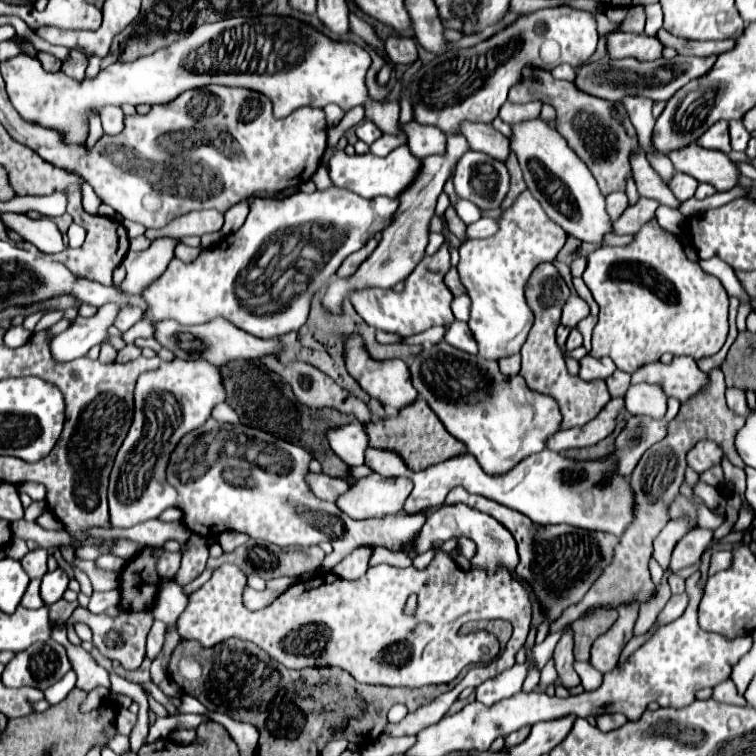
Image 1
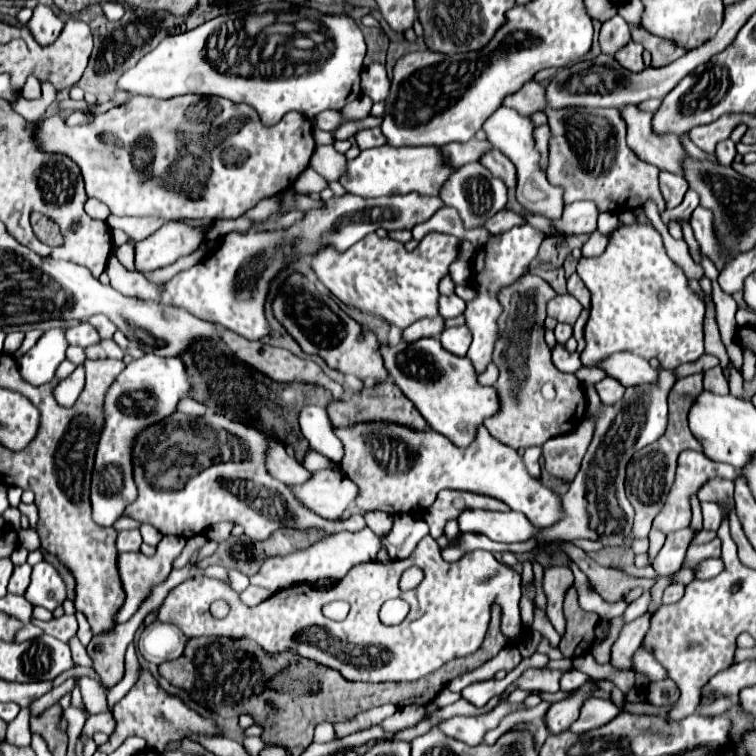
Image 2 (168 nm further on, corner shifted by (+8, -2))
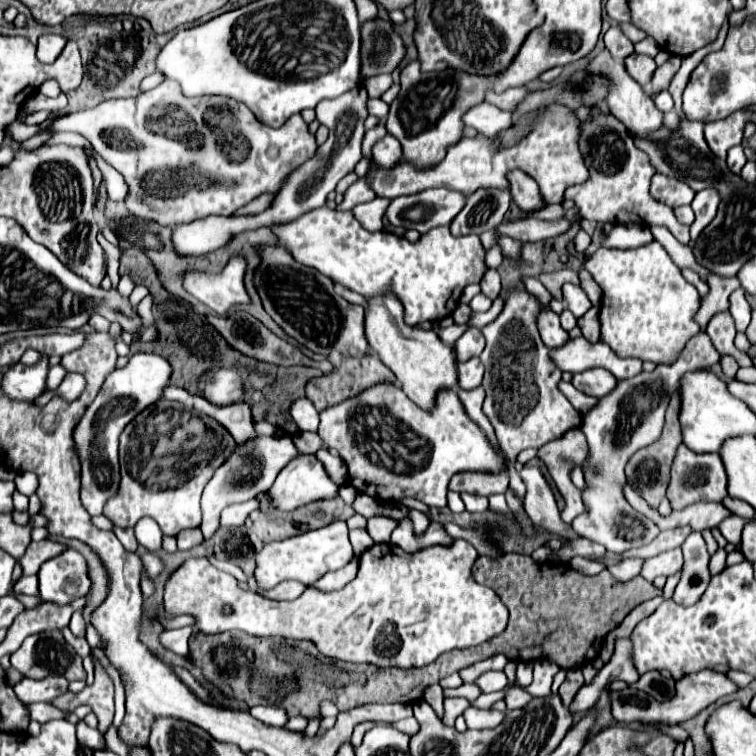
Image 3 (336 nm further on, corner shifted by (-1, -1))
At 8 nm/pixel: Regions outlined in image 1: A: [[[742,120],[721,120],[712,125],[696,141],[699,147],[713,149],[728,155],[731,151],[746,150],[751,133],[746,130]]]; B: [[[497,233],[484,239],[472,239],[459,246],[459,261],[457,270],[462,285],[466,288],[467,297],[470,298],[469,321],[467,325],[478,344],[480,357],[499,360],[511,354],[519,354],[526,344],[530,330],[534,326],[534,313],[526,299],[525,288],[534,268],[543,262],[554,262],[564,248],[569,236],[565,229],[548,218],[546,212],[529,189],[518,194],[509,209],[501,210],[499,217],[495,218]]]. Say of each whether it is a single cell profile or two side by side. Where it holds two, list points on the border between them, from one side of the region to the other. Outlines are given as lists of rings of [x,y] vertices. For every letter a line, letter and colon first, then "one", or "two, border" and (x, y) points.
A: two, border (729, 120), (728, 135), (733, 150)
B: one

